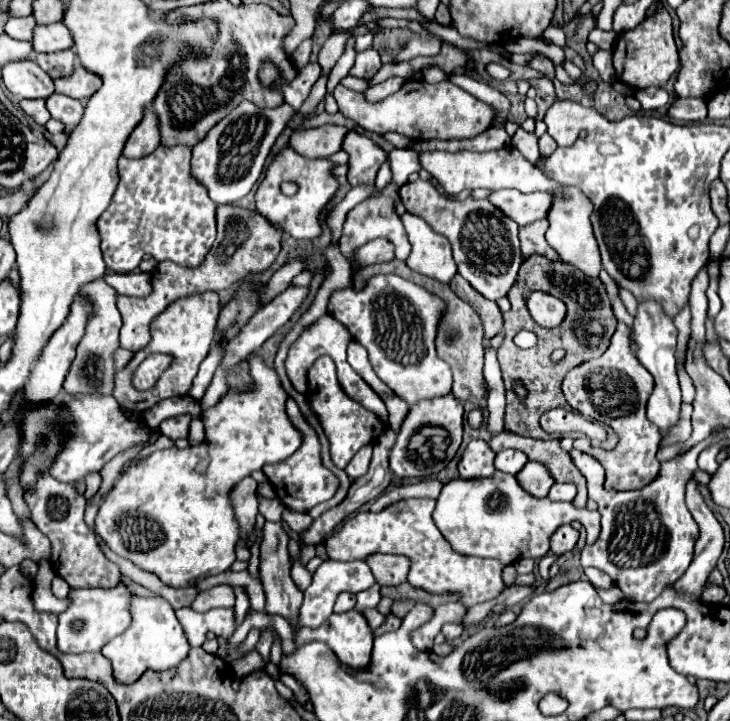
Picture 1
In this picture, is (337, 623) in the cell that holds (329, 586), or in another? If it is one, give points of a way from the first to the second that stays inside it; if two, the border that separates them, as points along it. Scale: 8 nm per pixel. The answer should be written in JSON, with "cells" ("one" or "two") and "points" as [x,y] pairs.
{"cells":"two","points":[[298,627],[310,627],[311,629],[317,629],[333,613]]}

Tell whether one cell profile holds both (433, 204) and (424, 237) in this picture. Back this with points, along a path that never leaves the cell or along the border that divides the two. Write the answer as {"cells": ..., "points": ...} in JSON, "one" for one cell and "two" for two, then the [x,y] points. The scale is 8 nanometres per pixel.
{"cells":"two","points":[[407,211],[420,216],[434,232],[448,238],[457,266],[457,273]]}

